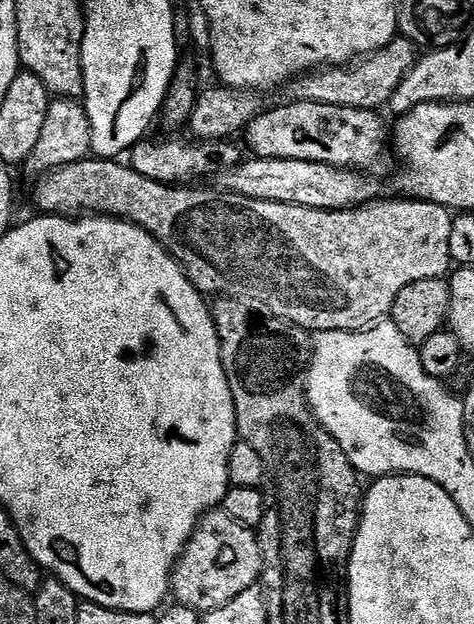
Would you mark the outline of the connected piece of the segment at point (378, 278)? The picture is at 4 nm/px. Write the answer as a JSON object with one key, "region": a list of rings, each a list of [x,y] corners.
{"region":[[[88,159],[63,165],[59,169],[53,169],[50,173],[44,173],[38,178],[35,185],[35,205],[43,215],[106,215],[118,217],[120,221],[131,221],[134,225],[140,225],[145,232],[153,235],[167,248],[173,260],[179,262],[187,278],[195,284],[195,288],[204,295],[215,293],[219,297],[242,299],[244,302],[256,301],[264,305],[266,311],[272,317],[280,317],[297,327],[318,335],[325,331],[349,331],[350,329],[366,329],[386,318],[393,307],[393,299],[401,295],[401,290],[409,287],[409,283],[417,283],[417,279],[446,278],[452,272],[453,262],[449,249],[450,227],[453,218],[452,210],[446,209],[432,201],[416,201],[414,199],[380,199],[378,201],[366,201],[364,205],[357,205],[350,209],[310,209],[309,207],[297,207],[289,203],[269,203],[265,199],[251,199],[245,195],[228,193],[218,187],[212,189],[199,189],[203,187],[172,187],[162,185],[153,179],[145,179],[145,175],[137,175],[130,164],[119,159]]]}

